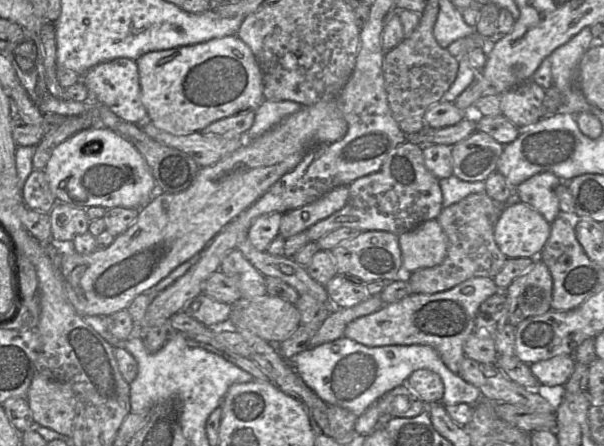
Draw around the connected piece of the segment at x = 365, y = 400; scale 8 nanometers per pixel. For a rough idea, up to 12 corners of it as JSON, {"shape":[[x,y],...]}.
{"shape":[[342,336],[290,362],[324,402],[357,416],[419,369],[444,406],[479,388],[428,345],[369,347]]}

